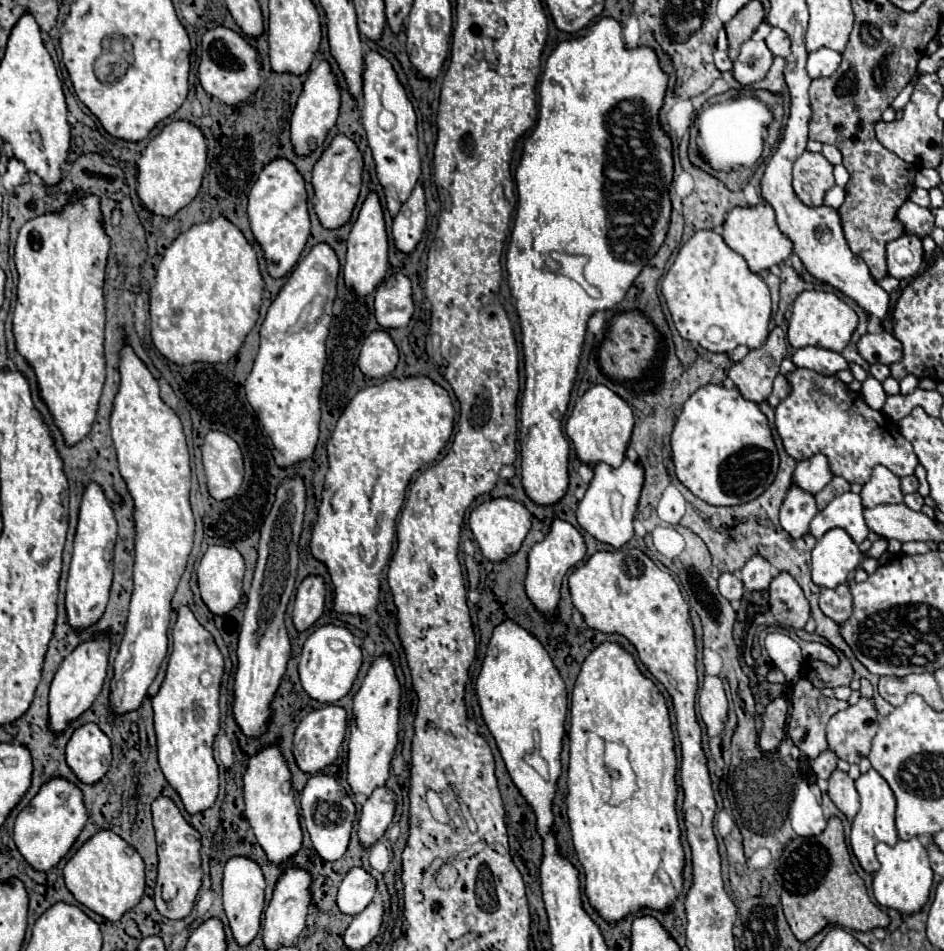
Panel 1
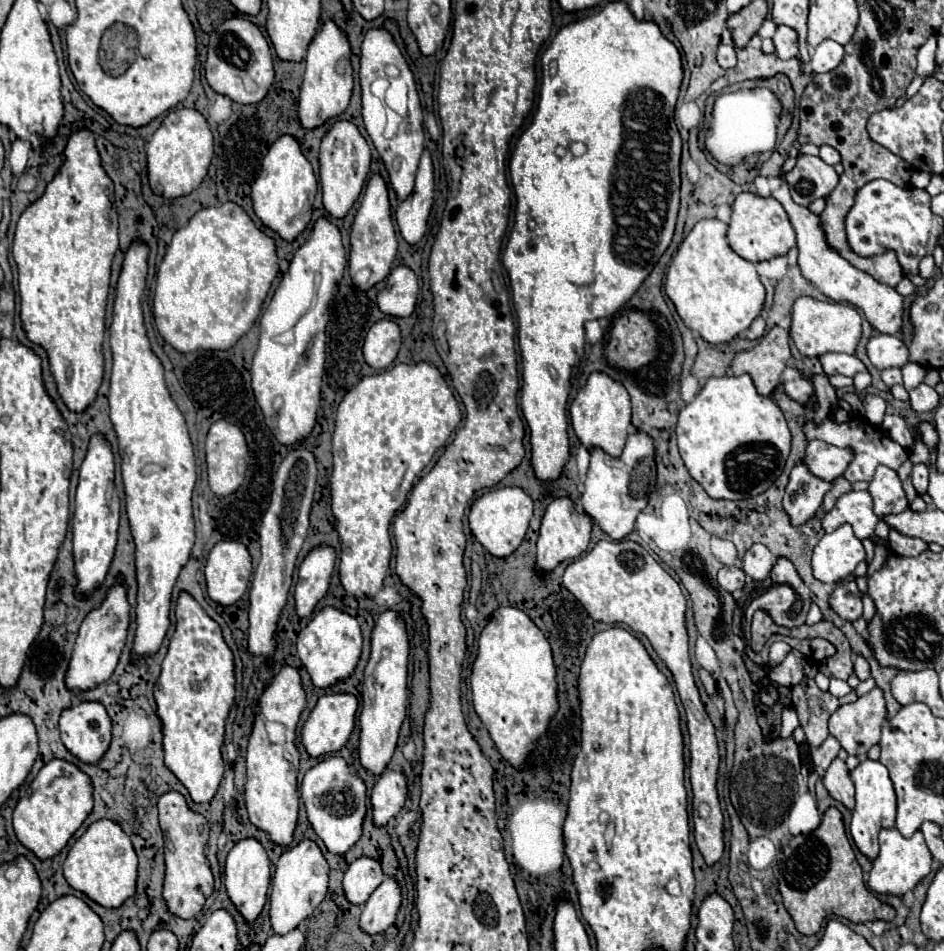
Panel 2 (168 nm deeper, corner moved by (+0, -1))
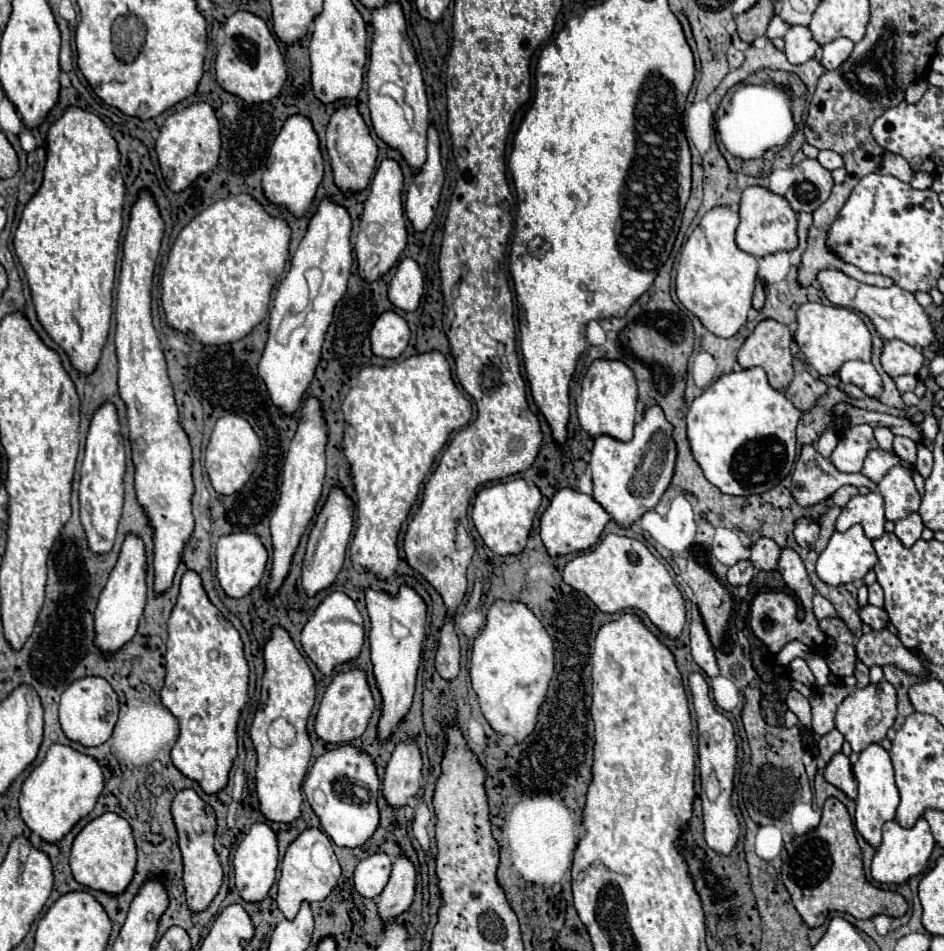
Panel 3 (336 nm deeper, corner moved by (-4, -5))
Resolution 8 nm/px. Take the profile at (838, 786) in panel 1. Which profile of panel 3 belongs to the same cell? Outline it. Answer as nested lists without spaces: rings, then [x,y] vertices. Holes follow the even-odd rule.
[[[842,751],[836,753],[836,755],[830,759],[830,763],[826,765],[826,769],[824,769],[824,779],[826,779],[828,783],[832,783],[834,787],[842,789],[850,799],[856,797],[856,787],[858,787],[858,783],[856,783],[854,773],[852,773],[852,763],[850,763],[850,759],[848,759]]]

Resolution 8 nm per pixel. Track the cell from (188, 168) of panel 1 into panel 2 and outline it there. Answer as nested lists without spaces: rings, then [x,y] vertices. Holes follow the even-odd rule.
[[[196,109],[170,111],[146,145],[150,189],[166,199],[190,195],[206,177],[212,153],[212,133],[206,119]]]

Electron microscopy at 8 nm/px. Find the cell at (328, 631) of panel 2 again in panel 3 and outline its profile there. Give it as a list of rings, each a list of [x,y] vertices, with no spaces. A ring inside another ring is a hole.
[[[332,591],[330,595],[326,595],[322,603],[316,607],[314,615],[304,625],[300,641],[302,641],[304,653],[316,663],[316,667],[324,675],[330,675],[336,665],[342,665],[358,657],[364,645],[364,625],[356,603],[342,591]]]

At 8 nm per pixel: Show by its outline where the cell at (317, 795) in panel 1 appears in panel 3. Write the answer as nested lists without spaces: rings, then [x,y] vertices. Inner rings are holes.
[[[346,743],[320,755],[304,781],[304,793],[328,837],[340,847],[364,845],[378,827],[380,779],[374,759],[364,749]]]

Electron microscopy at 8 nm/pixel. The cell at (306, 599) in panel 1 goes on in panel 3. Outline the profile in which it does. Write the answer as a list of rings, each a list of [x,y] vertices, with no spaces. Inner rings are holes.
[[[334,485],[308,535],[308,547],[306,547],[304,567],[302,567],[302,585],[310,597],[314,597],[318,591],[330,587],[334,583],[338,571],[342,569],[342,563],[346,557],[346,547],[348,547],[348,541],[352,535],[352,513],[354,513],[352,499],[344,493],[344,489],[340,485]]]

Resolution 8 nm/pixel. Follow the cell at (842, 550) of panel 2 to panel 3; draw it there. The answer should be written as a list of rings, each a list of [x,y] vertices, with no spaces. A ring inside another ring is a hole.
[[[860,525],[844,533],[834,531],[826,549],[816,563],[818,577],[828,585],[844,585],[860,581],[878,563],[872,541]]]

